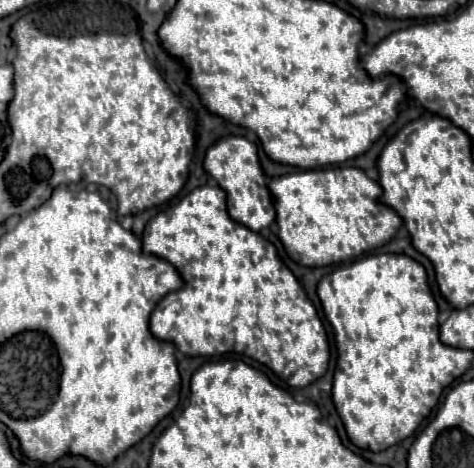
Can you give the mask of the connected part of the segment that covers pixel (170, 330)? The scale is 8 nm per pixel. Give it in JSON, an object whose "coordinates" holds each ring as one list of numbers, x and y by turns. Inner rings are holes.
{"coordinates":[[199,186,175,206,159,212,145,226,141,242,145,254,173,264,183,280,183,286,161,298,151,314,149,328,157,340,175,344,175,348,187,356,223,356,235,352,253,358,293,388,303,388,325,374,329,342,315,306,291,270,281,264,275,246,229,218,225,192,219,186]]}

